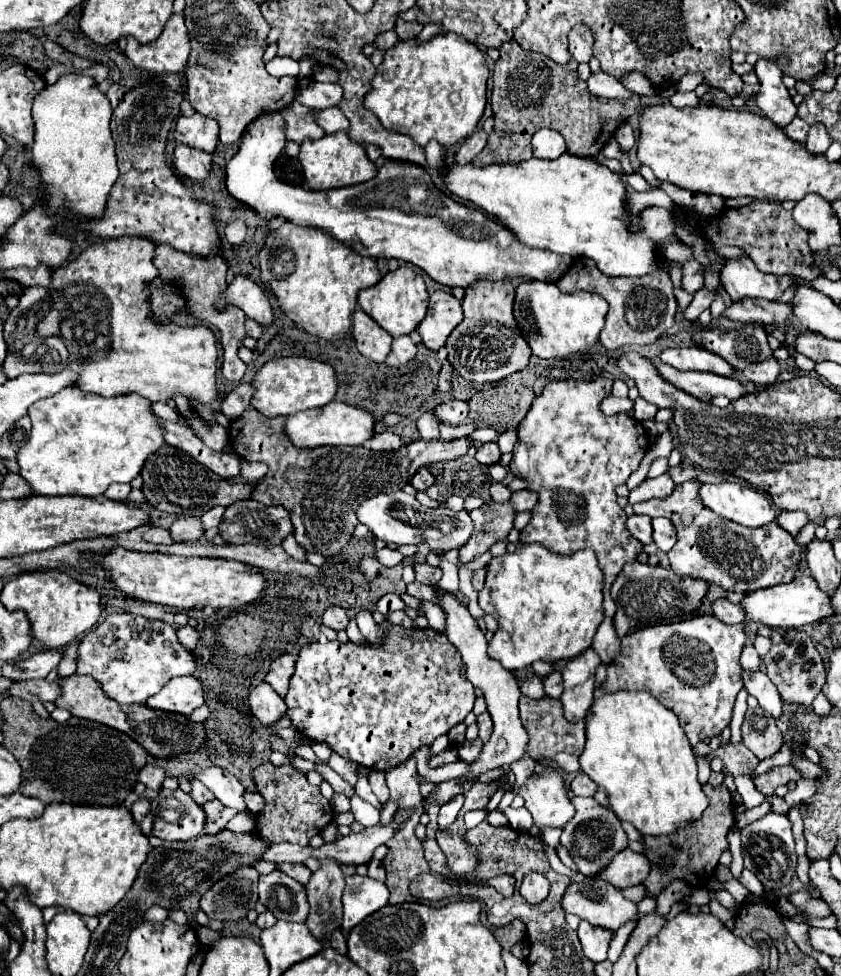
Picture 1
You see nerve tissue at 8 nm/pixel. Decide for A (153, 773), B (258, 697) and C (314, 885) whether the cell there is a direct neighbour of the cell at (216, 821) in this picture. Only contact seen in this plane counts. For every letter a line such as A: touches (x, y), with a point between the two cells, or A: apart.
A: apart
B: apart
C: apart

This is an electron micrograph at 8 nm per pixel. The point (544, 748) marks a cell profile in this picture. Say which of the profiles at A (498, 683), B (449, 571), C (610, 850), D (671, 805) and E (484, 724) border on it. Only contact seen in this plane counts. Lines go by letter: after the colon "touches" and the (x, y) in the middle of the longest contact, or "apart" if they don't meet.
A: touches (522, 724)
B: apart
C: apart
D: touches (584, 745)
E: apart

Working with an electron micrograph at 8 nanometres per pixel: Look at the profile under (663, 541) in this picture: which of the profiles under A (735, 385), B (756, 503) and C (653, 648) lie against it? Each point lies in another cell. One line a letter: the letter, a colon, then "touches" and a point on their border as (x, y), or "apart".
A: apart
B: apart
C: apart

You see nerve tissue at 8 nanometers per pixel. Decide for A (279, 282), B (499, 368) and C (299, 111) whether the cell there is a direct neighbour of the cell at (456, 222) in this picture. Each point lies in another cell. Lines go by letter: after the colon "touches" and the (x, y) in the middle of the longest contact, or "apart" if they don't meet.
A: touches (332, 236)
B: touches (490, 279)
C: touches (286, 125)

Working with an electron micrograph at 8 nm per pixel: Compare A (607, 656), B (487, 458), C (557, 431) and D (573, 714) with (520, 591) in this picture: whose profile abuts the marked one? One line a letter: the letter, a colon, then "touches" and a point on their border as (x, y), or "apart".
A: touches (595, 632)
B: apart
C: touches (571, 554)
D: touches (578, 655)

